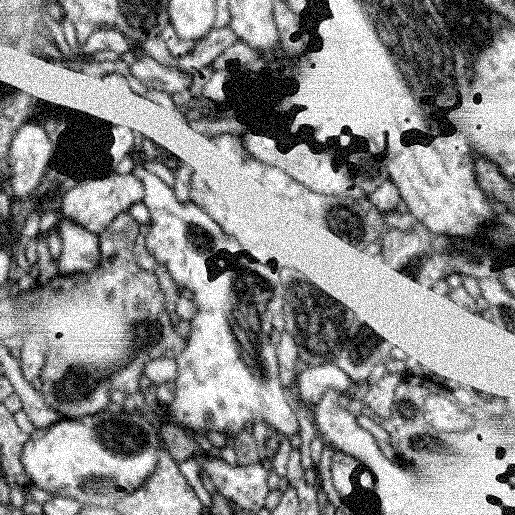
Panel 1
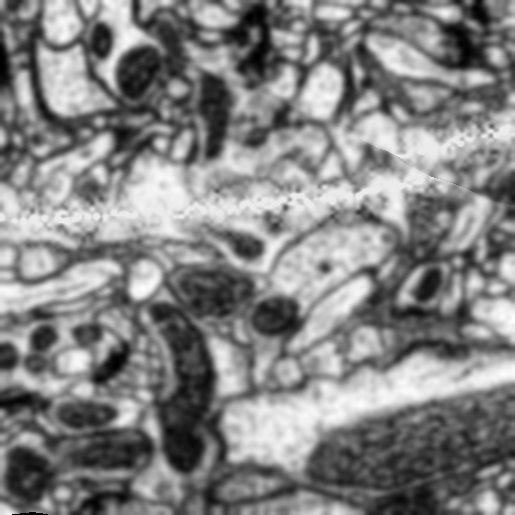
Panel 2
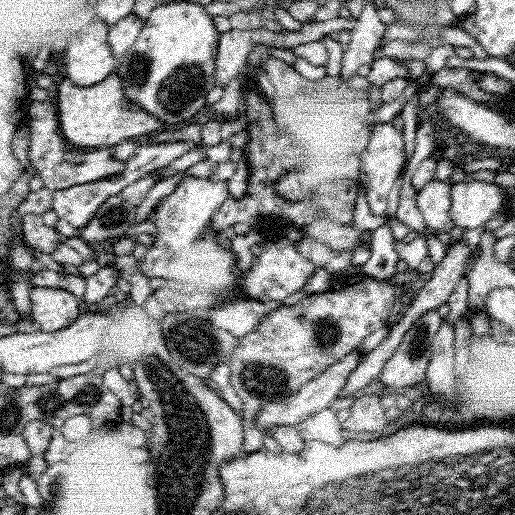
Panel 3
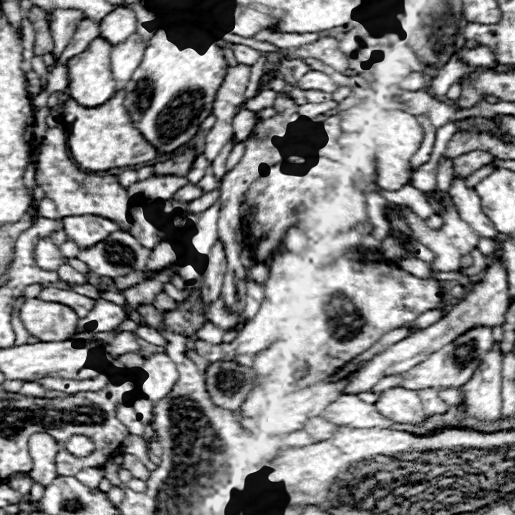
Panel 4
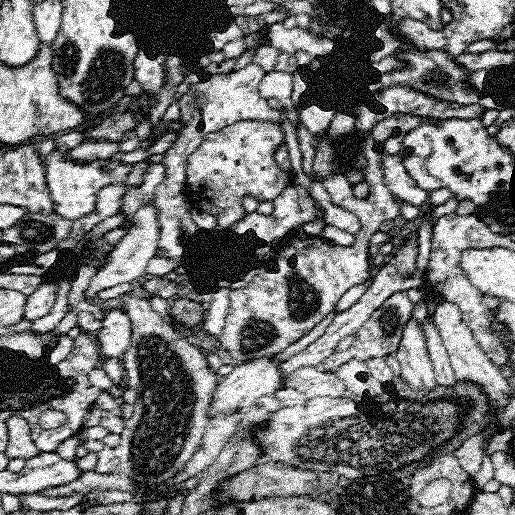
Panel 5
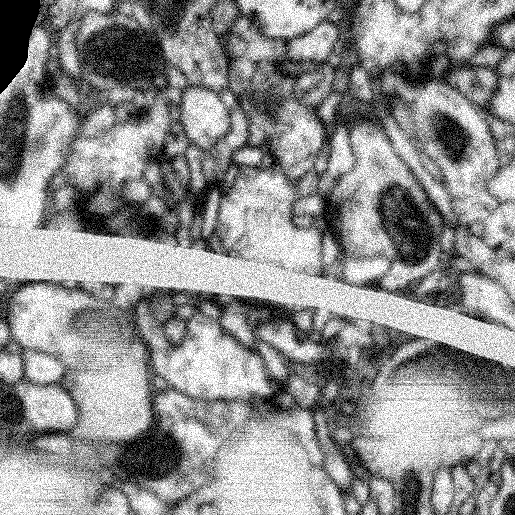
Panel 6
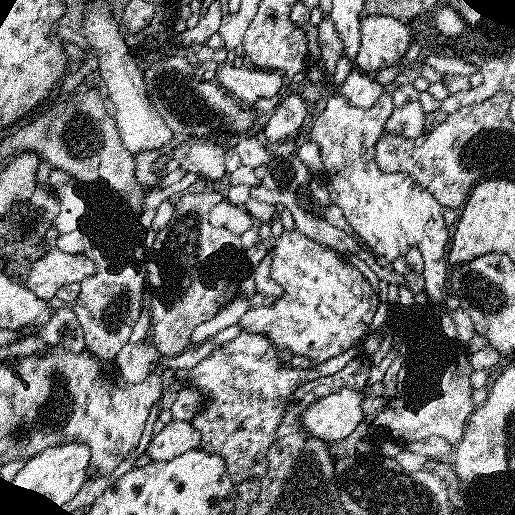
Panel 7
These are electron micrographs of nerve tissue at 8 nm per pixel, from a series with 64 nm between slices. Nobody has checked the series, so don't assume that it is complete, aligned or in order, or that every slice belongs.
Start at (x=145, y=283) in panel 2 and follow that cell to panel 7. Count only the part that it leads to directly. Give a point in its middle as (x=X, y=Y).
(x=252, y=85)

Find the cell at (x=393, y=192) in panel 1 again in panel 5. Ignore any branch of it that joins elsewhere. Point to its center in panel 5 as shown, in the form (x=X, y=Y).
(x=291, y=398)

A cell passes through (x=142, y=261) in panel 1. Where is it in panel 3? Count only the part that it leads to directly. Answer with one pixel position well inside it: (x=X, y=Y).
(x=343, y=239)

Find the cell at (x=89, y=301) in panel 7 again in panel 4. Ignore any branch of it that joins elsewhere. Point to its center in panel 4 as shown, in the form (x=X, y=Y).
(x=454, y=367)

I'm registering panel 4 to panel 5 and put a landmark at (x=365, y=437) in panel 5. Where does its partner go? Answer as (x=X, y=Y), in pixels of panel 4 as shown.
(x=410, y=479)

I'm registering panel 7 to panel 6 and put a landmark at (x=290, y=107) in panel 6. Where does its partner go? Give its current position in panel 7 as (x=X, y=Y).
(x=229, y=391)

